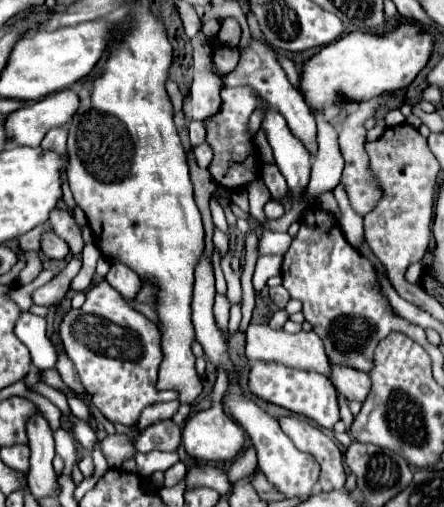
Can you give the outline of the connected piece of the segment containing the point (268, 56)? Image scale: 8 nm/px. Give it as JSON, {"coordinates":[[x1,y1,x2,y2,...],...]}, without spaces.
{"coordinates":[[251,38,249,44,247,44,243,50,239,50,239,54,241,54,241,56,239,56,239,64,237,64,237,68,225,78,225,86,243,86,243,84,251,86,263,100,267,100,273,108,277,108,277,110,285,116,285,120,287,120,291,132,305,144,305,148,309,150,309,154,315,156,315,152,317,152,317,142,315,142,315,134,317,134,315,118,313,118,311,110,307,108,303,96,299,96,299,92,295,90,295,86,289,82,285,70,281,68,281,64,279,64,279,60,277,60,277,52,275,52,271,46,267,46,267,44,263,44,263,42,255,40,255,38]]}

